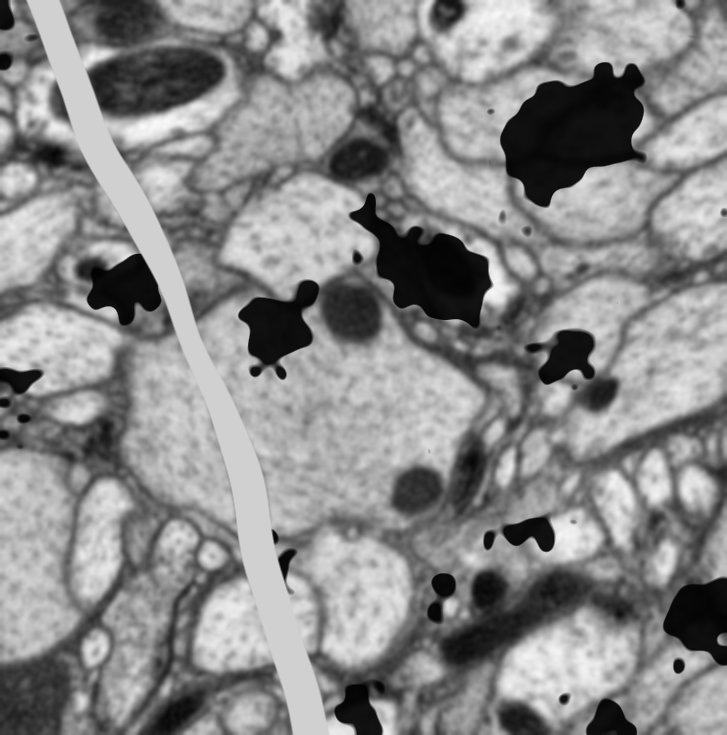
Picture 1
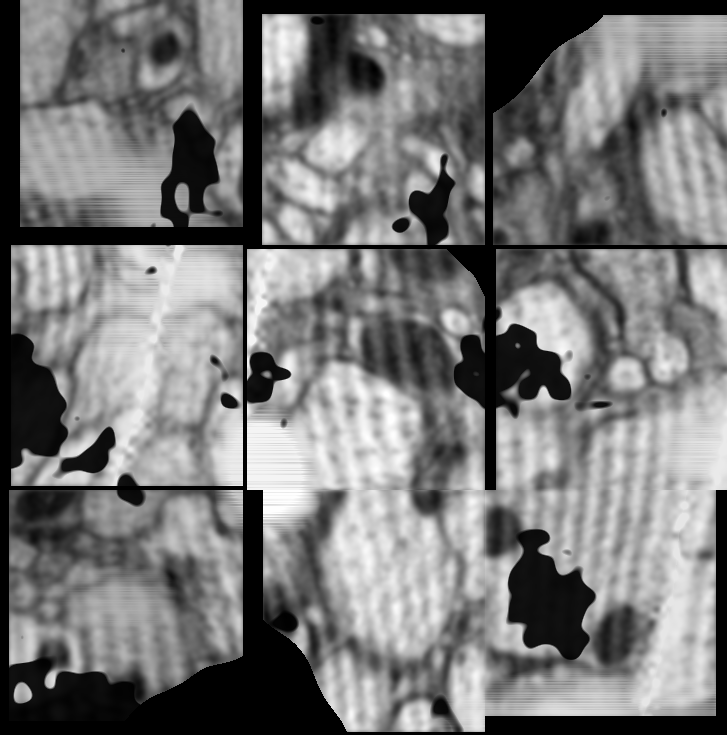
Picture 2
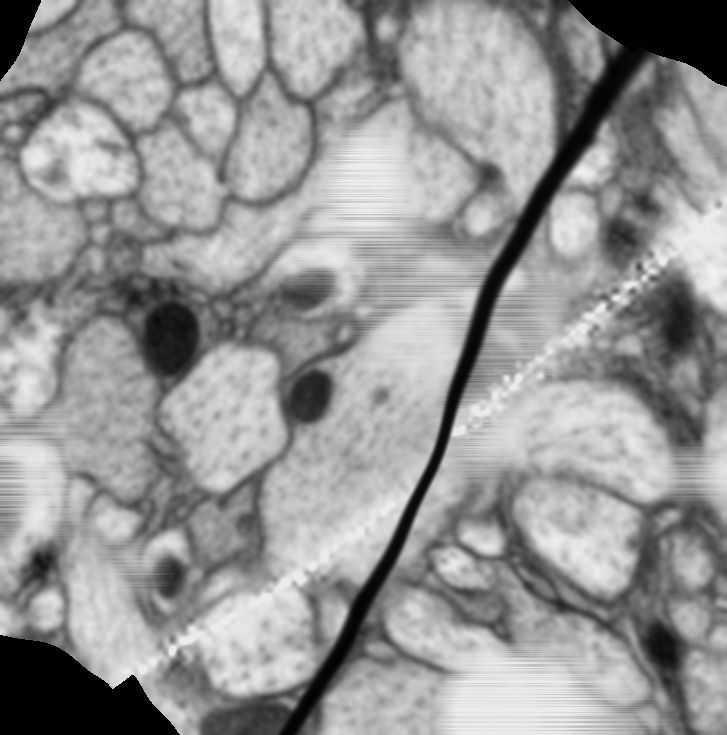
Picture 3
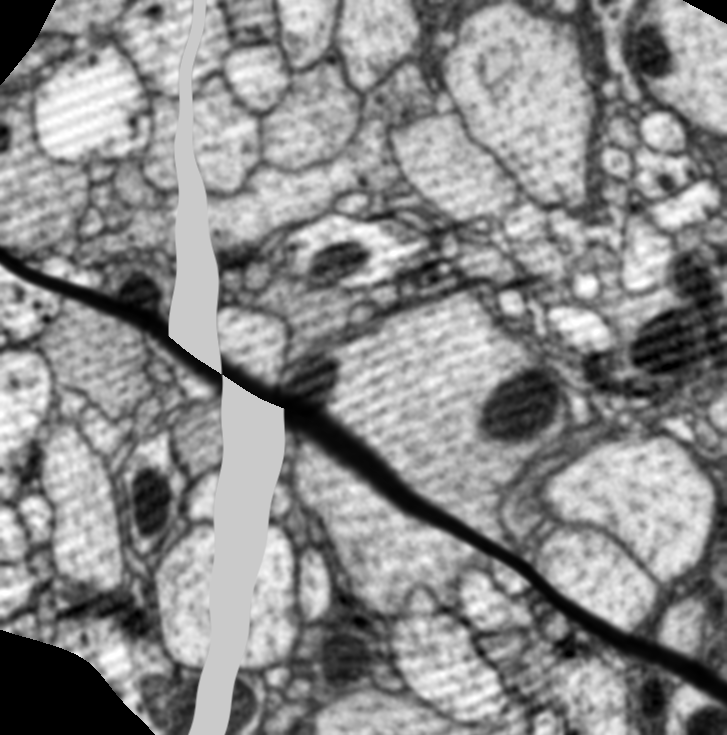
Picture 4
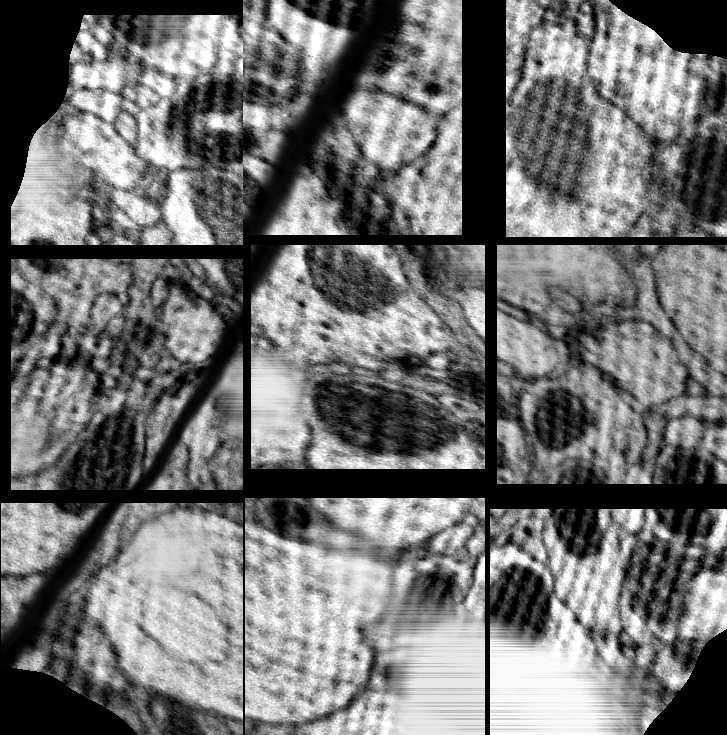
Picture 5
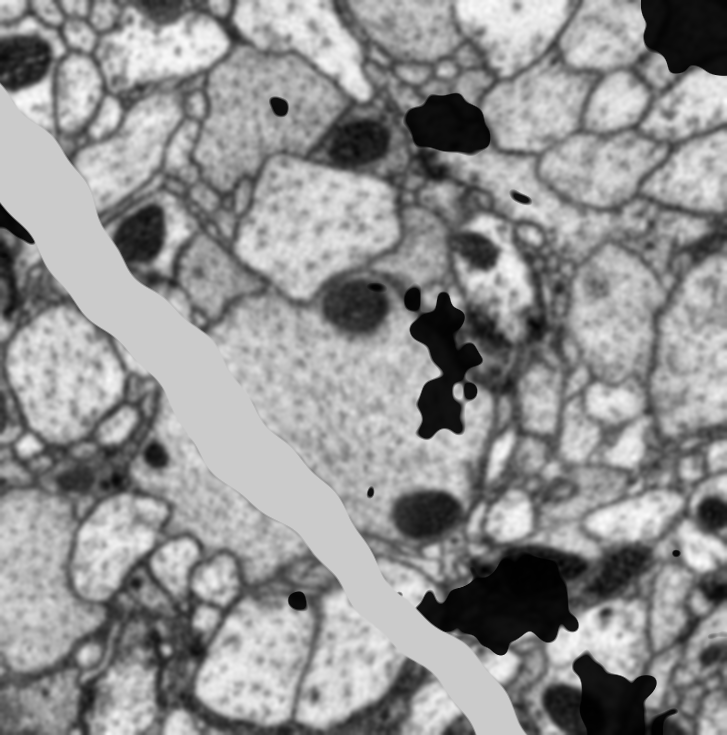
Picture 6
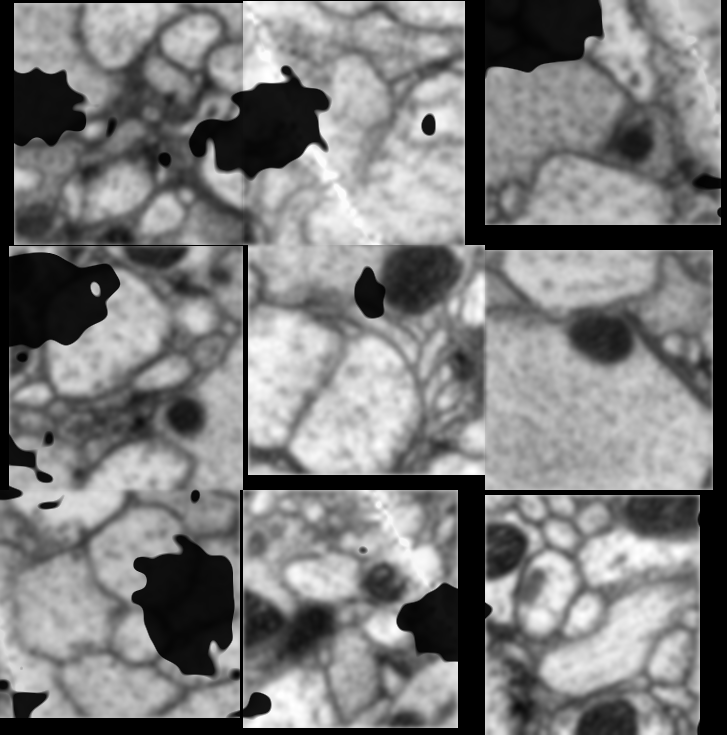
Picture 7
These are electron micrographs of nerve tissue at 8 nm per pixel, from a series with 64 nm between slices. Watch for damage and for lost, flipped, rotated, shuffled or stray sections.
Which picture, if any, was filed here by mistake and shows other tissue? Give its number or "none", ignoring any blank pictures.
5

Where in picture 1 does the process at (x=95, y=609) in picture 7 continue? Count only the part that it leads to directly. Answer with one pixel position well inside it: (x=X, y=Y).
(x=496, y=121)

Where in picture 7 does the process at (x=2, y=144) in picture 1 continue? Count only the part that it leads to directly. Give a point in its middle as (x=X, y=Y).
(x=551, y=586)

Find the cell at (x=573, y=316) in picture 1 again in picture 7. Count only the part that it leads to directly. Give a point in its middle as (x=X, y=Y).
(x=346, y=106)

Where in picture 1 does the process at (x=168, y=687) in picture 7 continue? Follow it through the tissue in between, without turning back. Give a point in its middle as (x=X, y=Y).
(x=596, y=204)

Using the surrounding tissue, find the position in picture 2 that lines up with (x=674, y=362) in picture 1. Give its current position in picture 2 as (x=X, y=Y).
(x=394, y=565)

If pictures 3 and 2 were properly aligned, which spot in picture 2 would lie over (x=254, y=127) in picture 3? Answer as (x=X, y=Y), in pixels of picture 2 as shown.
(x=111, y=393)

